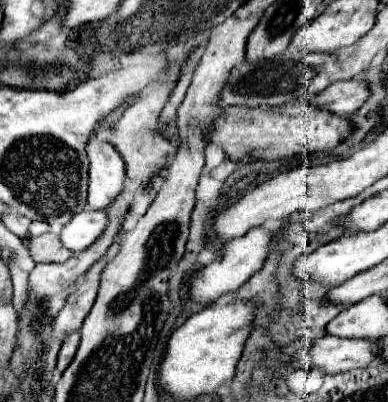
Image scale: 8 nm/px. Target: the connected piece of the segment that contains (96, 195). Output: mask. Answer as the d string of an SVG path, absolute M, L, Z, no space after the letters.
M96 132L90 134L86 152L90 160L88 204L94 210L104 210L120 194L126 166L120 152L116 152L116 148L110 142L100 140Z

